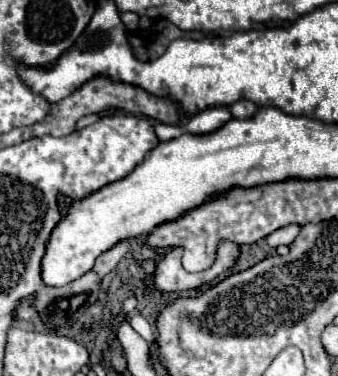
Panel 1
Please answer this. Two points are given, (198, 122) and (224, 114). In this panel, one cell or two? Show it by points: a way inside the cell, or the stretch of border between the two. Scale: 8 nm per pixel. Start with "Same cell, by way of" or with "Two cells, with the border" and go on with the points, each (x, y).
Same cell, by way of (211, 118)

